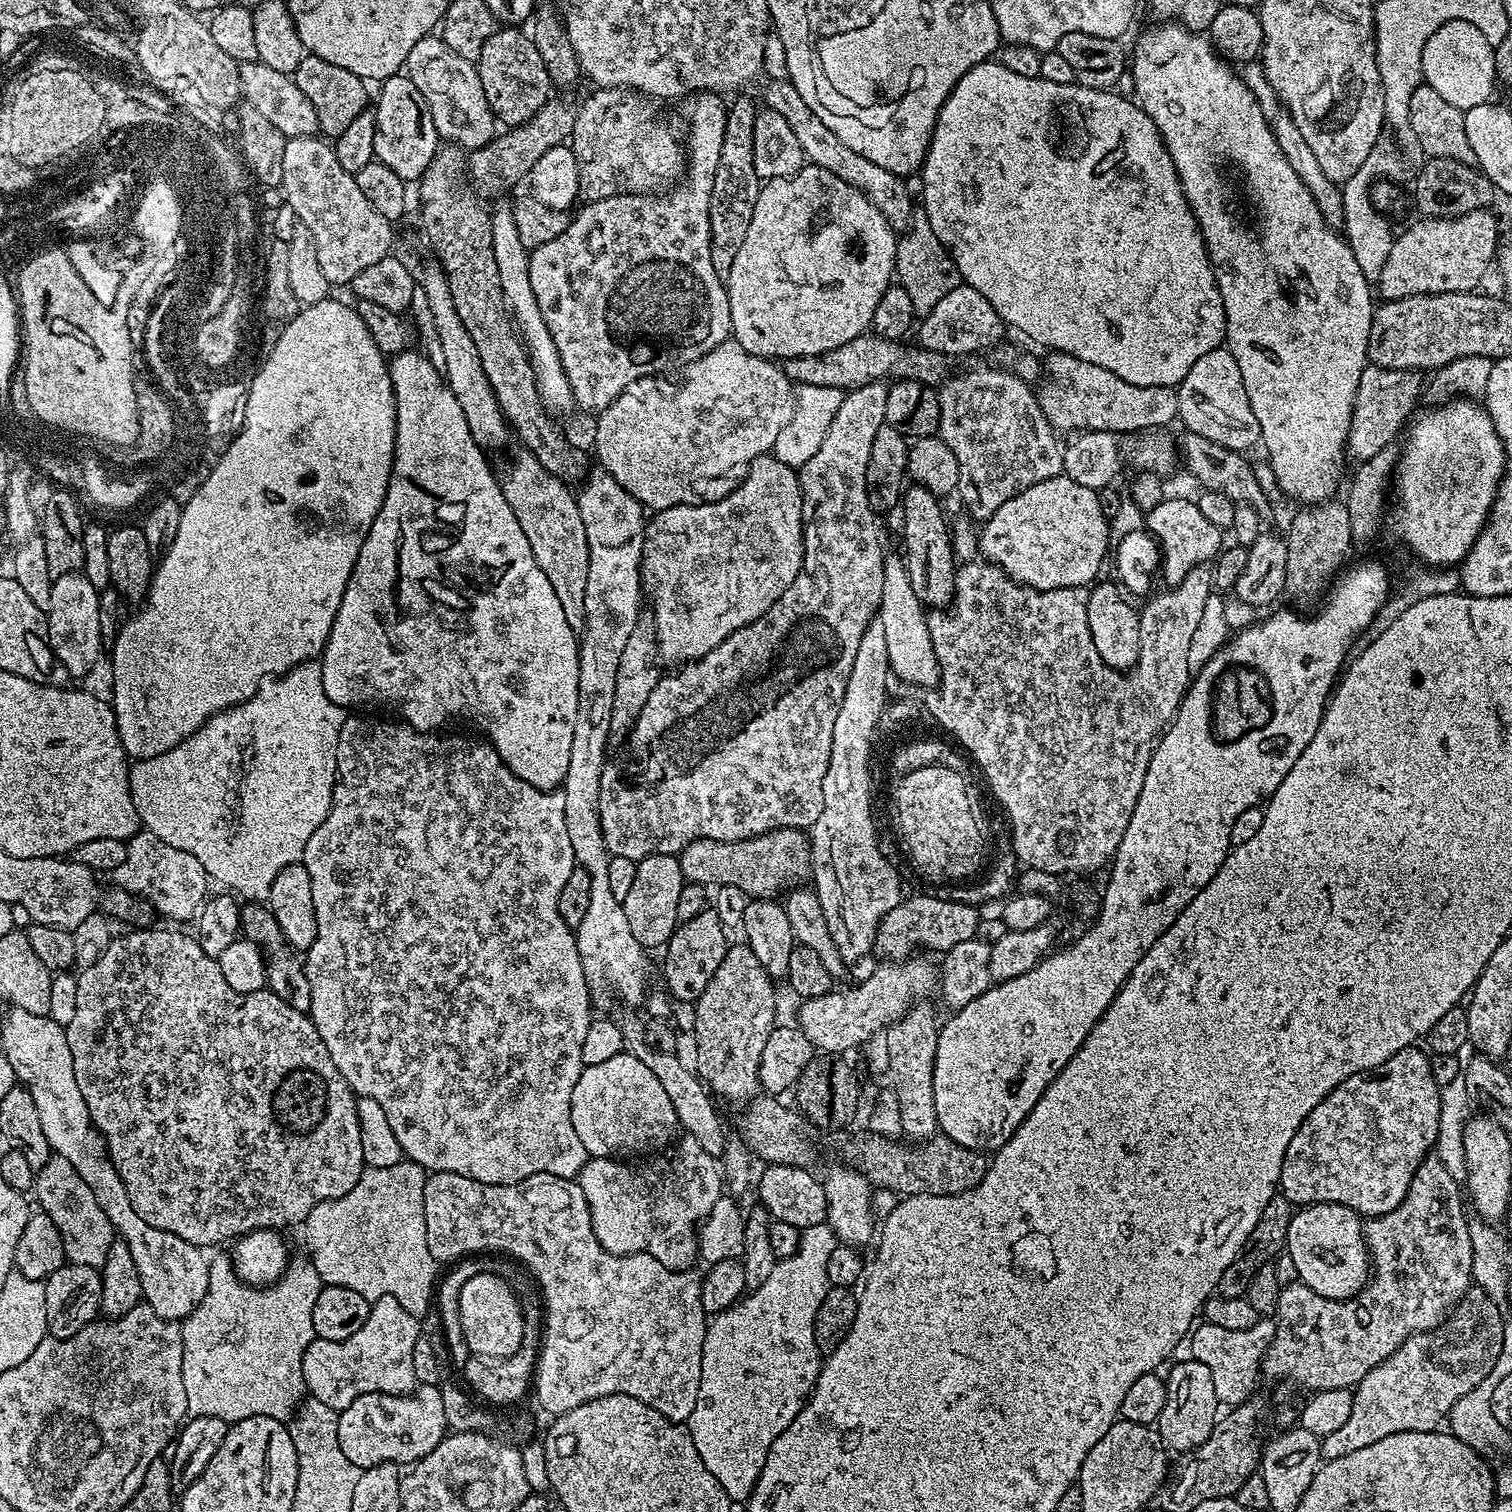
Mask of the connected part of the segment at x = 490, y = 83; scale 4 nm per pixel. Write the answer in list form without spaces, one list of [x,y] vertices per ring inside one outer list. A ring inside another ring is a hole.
[[[500,26],[482,46],[475,60],[478,77],[486,94],[486,102],[492,108],[495,119],[504,126],[524,124],[543,104],[549,103],[548,96],[554,92],[550,74],[546,72],[542,56],[535,49],[531,35],[516,26]]]

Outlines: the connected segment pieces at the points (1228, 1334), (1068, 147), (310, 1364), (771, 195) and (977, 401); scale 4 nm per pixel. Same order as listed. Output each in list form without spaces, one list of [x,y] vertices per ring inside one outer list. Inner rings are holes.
[[[1261,1318],[1257,1324],[1250,1326],[1250,1330],[1222,1330],[1222,1326],[1203,1322],[1195,1325],[1190,1336],[1190,1356],[1210,1369],[1210,1374],[1214,1377],[1214,1394],[1218,1394],[1221,1405],[1239,1406],[1244,1401],[1253,1399],[1256,1379],[1261,1379],[1264,1356],[1274,1337],[1276,1325],[1268,1318]]]
[[[985,62],[976,64],[954,86],[954,90],[946,98],[942,110],[936,119],[936,125],[932,131],[932,137],[928,143],[928,153],[922,165],[922,177],[924,176],[924,201],[922,207],[929,219],[930,227],[934,234],[938,236],[938,241],[951,254],[957,270],[960,272],[960,278],[963,283],[968,284],[980,294],[992,306],[998,310],[998,314],[1003,318],[1005,325],[1009,329],[1017,328],[1020,332],[1025,332],[1032,340],[1037,340],[1040,344],[1045,344],[1045,349],[1055,352],[1065,352],[1074,358],[1082,358],[1082,362],[1094,362],[1094,366],[1102,366],[1102,370],[1110,370],[1110,374],[1118,374],[1122,382],[1130,382],[1134,386],[1162,386],[1171,388],[1178,386],[1186,374],[1190,374],[1190,366],[1202,358],[1202,354],[1210,354],[1210,350],[1221,347],[1225,343],[1226,337],[1226,314],[1222,304],[1222,294],[1216,284],[1216,270],[1212,266],[1212,259],[1208,257],[1208,251],[1204,245],[1204,235],[1200,232],[1200,224],[1196,221],[1196,215],[1188,205],[1188,196],[1184,193],[1184,187],[1180,185],[1180,175],[1176,172],[1174,162],[1166,150],[1164,140],[1160,136],[1159,130],[1154,126],[1154,122],[1140,107],[1139,103],[1127,100],[1124,96],[1119,96],[1119,91],[1105,90],[1102,88],[1083,88],[1081,84],[1059,84],[1044,80],[1043,77],[1022,78],[1022,74],[1014,74],[1006,70],[999,62]]]
[[[384,1296],[375,1301],[370,1310],[370,1318],[366,1318],[366,1326],[358,1330],[345,1340],[313,1339],[311,1346],[304,1352],[302,1372],[304,1374],[304,1386],[307,1395],[318,1402],[326,1402],[326,1406],[334,1409],[345,1408],[354,1402],[362,1394],[390,1394],[391,1396],[406,1396],[415,1393],[418,1388],[416,1370],[414,1368],[414,1352],[416,1344],[422,1338],[420,1332],[421,1321],[406,1311],[395,1298]]]
[[[808,162],[793,176],[782,176],[767,181],[760,189],[758,202],[754,202],[754,214],[750,214],[750,226],[746,226],[746,239],[738,249],[738,255],[734,257],[734,266],[730,266],[730,274],[726,278],[732,319],[731,335],[747,352],[765,358],[817,356],[850,342],[855,336],[865,335],[874,318],[874,306],[878,306],[878,298],[882,298],[882,294],[893,283],[897,241],[898,232],[892,228],[890,222],[883,216],[882,210],[867,197],[864,191],[836,177],[830,170],[820,165]]]
[[[972,368],[961,376],[945,379],[939,385],[940,427],[938,436],[957,458],[960,482],[958,495],[968,507],[967,515],[973,521],[988,520],[998,510],[998,506],[1010,502],[1030,486],[1046,482],[1061,475],[1064,470],[1064,453],[1061,441],[1054,431],[1052,423],[1042,414],[1040,401],[1033,385],[1015,371],[1004,368]]]

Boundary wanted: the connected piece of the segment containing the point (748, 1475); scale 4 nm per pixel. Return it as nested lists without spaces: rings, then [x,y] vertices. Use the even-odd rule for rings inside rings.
[[[827,1222],[803,1229],[800,1249],[790,1258],[777,1260],[770,1278],[762,1286],[745,1295],[736,1307],[719,1313],[713,1319],[716,1321],[705,1327],[698,1402],[686,1427],[698,1450],[698,1458],[706,1462],[706,1470],[718,1478],[718,1486],[726,1490],[733,1502],[744,1502],[751,1496],[774,1438],[794,1422],[816,1386],[822,1353],[816,1344],[814,1322],[818,1306],[822,1306],[822,1298],[826,1298],[830,1287],[827,1267],[837,1245],[836,1233]]]

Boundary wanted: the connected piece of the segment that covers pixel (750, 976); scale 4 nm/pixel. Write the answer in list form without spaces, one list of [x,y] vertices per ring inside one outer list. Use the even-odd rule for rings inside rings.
[[[744,942],[731,945],[722,966],[694,1002],[696,1010],[695,1071],[717,1096],[749,1103],[761,1091],[760,1063],[768,1035],[778,1024],[776,985],[762,963]]]

